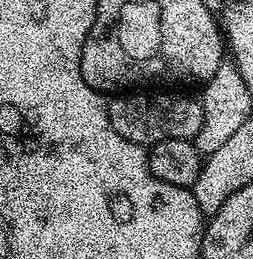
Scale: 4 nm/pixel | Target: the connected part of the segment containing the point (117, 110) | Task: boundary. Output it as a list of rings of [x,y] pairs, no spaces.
[[[131,90],[126,94],[115,94],[110,97],[106,110],[112,132],[121,134],[121,138],[129,142],[144,146],[162,140],[194,141],[201,125],[197,119],[196,101],[191,101],[187,96],[174,96],[171,92],[147,91],[151,90]]]

